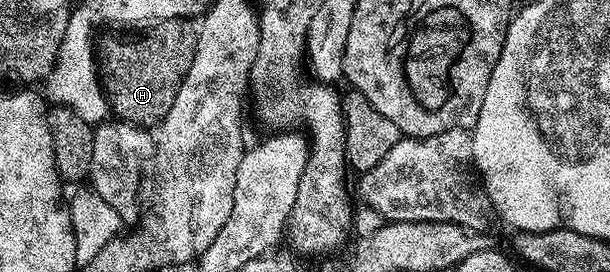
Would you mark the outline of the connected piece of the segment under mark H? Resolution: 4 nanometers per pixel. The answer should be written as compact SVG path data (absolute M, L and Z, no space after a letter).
M164 18L143 30L133 31L136 32L133 36L120 36L117 40L108 40L101 48L99 45L98 68L102 73L108 108L116 111L121 121L138 124L146 129L163 124L166 114L170 114L170 106L174 106L174 98L178 98L178 90L190 70L190 62L194 62L197 31L197 25L192 20Z

